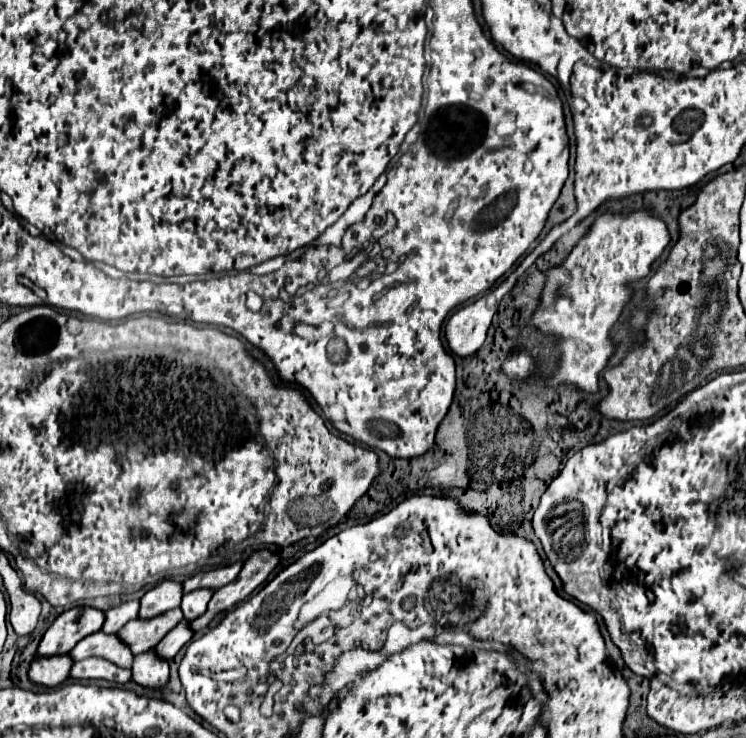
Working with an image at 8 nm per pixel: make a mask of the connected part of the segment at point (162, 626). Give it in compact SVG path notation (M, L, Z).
M181 609L167 611L165 615L147 621L133 619L117 635L119 639L123 639L123 643L127 643L127 647L131 647L133 655L139 655L153 649L181 619L183 619Z

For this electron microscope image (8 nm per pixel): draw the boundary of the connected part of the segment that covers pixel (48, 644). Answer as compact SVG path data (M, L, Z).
M91 607L67 609L45 631L37 647L37 657L67 655L81 639L85 639L91 633L97 633L103 621L105 617L97 609L91 609Z

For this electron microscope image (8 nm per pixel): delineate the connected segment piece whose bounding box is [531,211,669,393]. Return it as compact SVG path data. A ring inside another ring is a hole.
M635 211L631 215L603 213L567 261L547 273L541 307L531 317L531 325L543 335L555 333L563 339L559 345L563 353L561 367L547 381L551 387L573 383L585 391L597 391L599 373L613 355L609 333L631 295L629 283L649 273L651 263L663 253L667 243L669 233L665 223L647 211Z

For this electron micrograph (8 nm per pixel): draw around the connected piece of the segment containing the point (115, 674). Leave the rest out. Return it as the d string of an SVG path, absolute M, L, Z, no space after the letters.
M101 657L95 659L83 659L77 661L71 667L69 677L73 679L103 679L103 681L111 681L111 683L127 683L131 681L131 671L129 669L121 669Z

